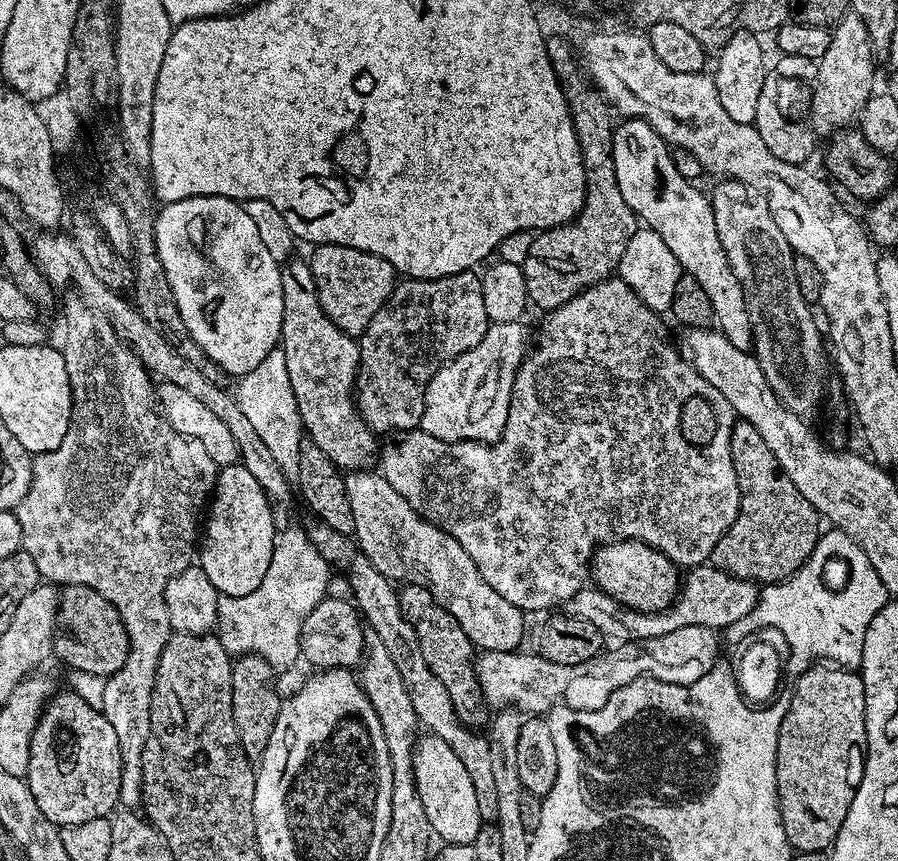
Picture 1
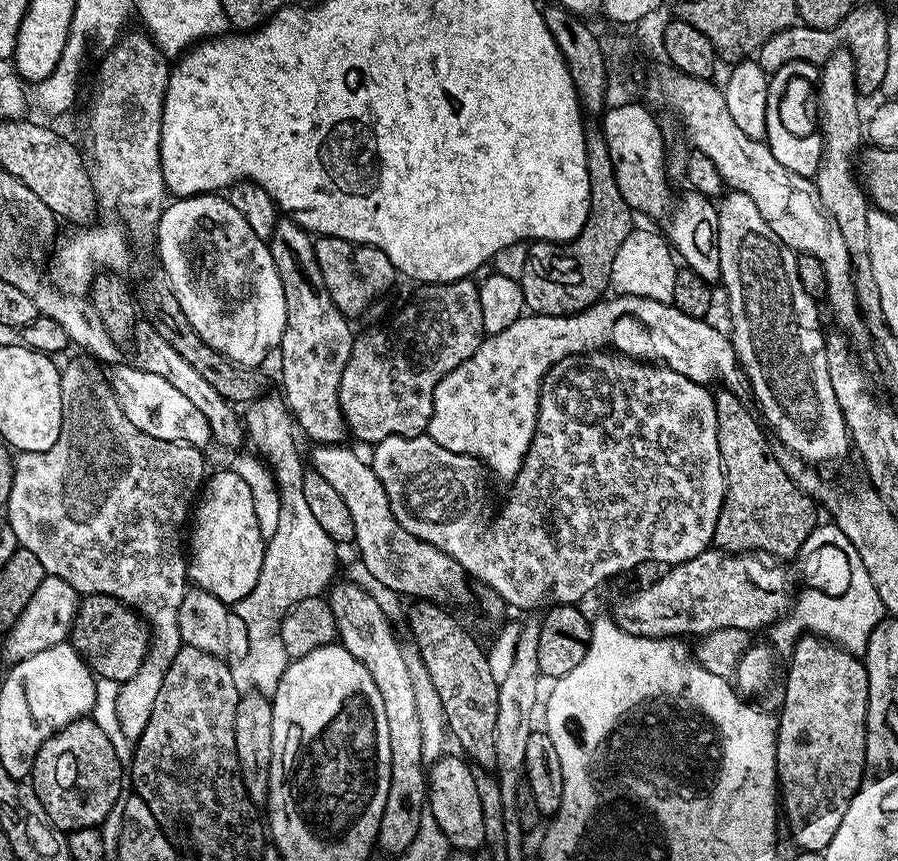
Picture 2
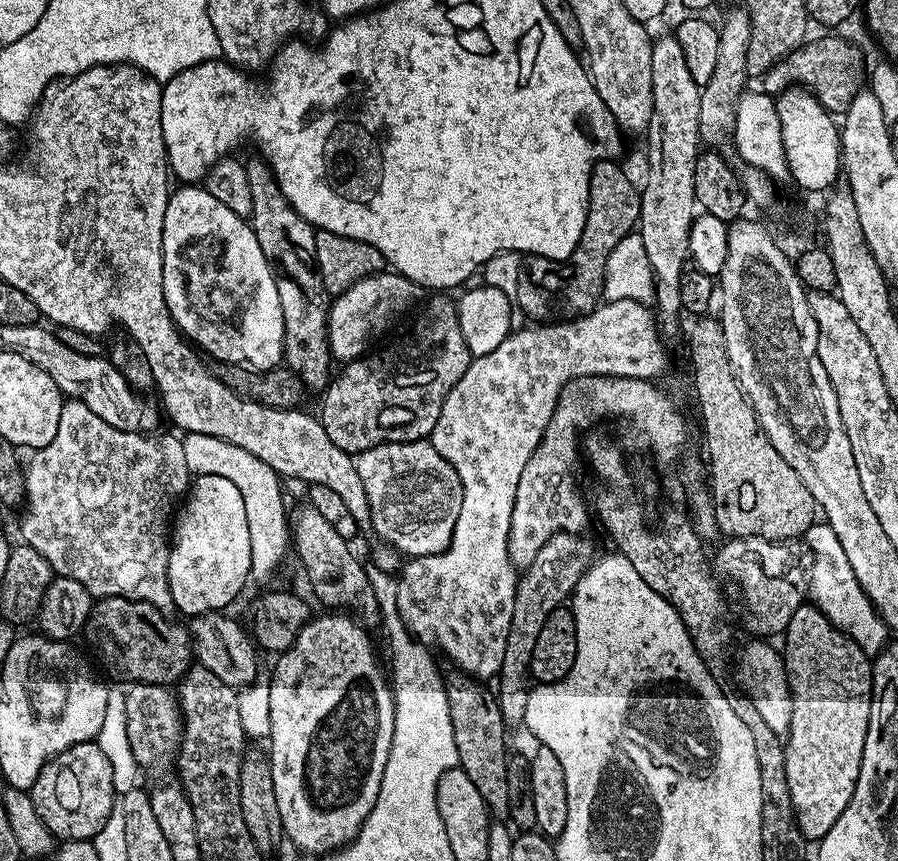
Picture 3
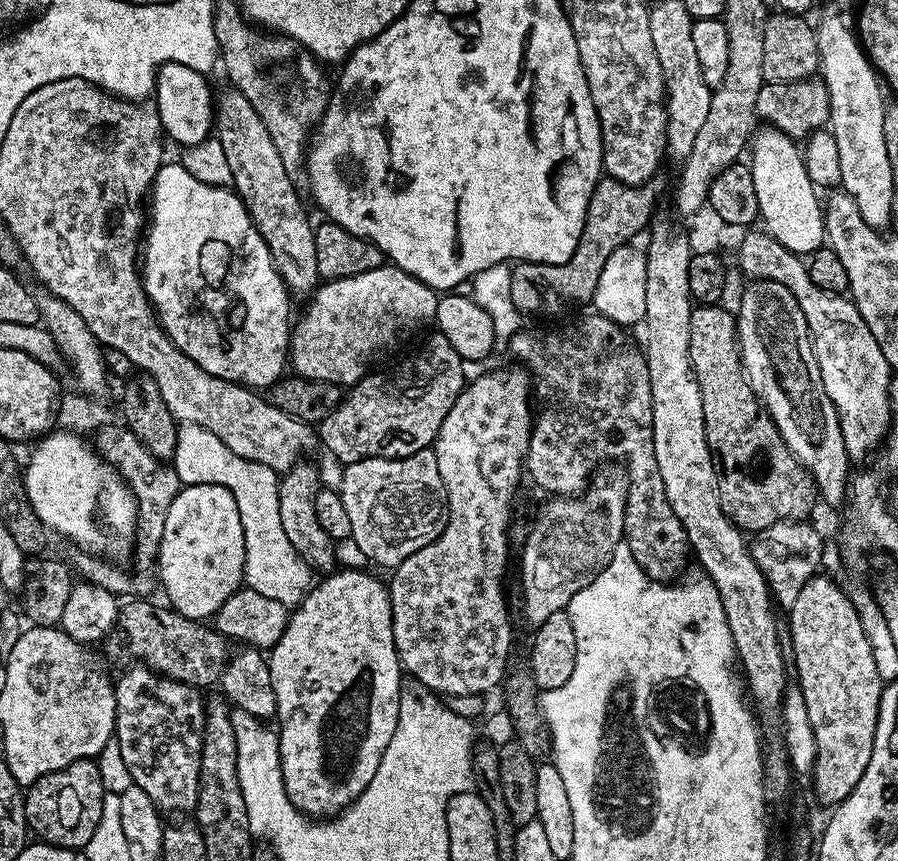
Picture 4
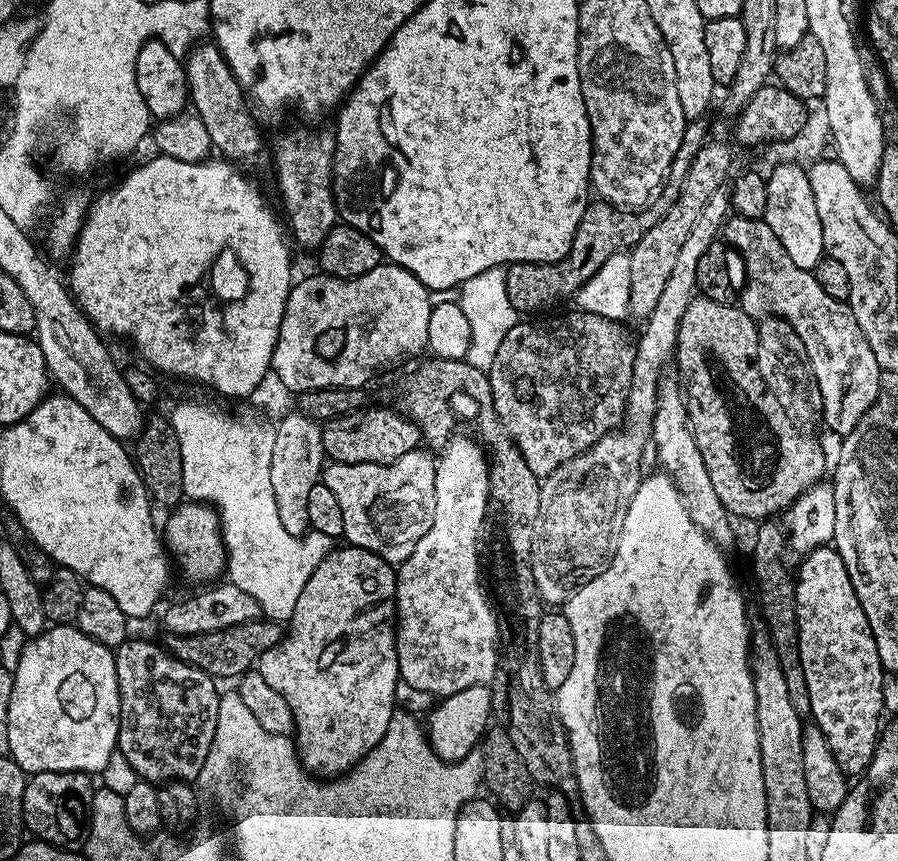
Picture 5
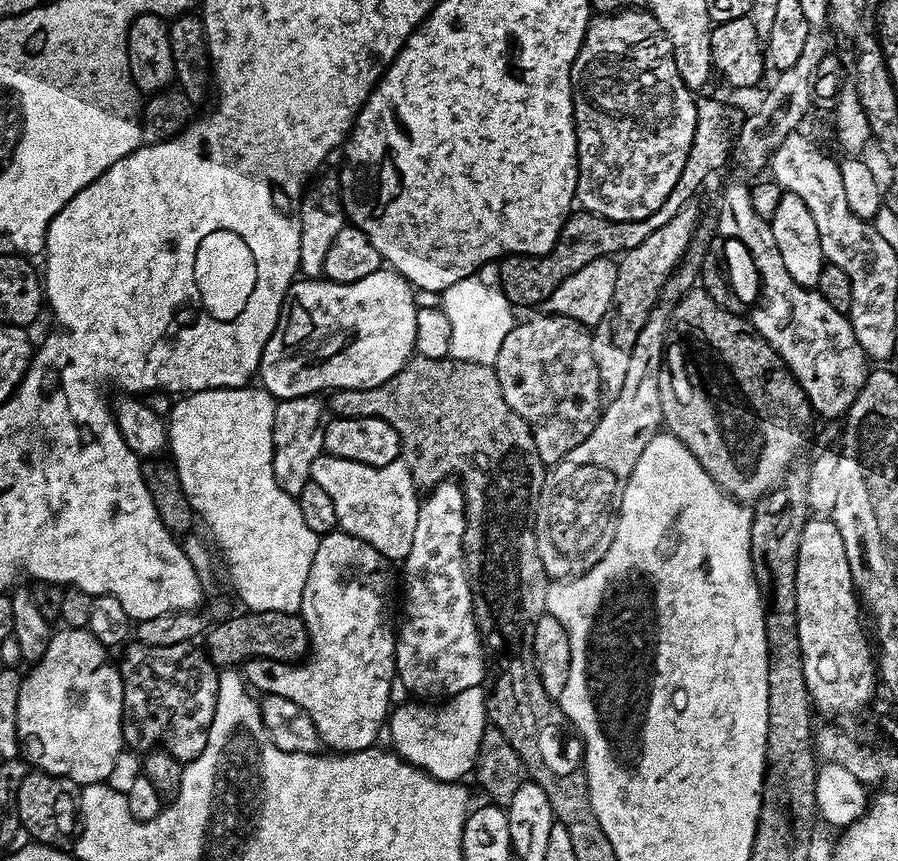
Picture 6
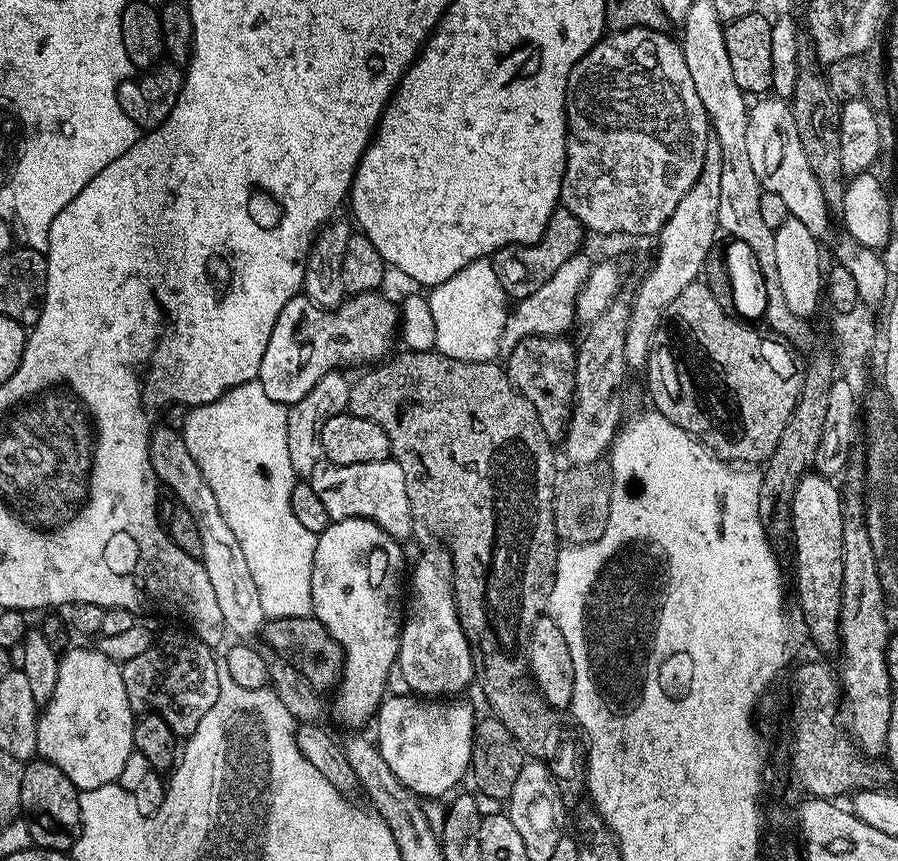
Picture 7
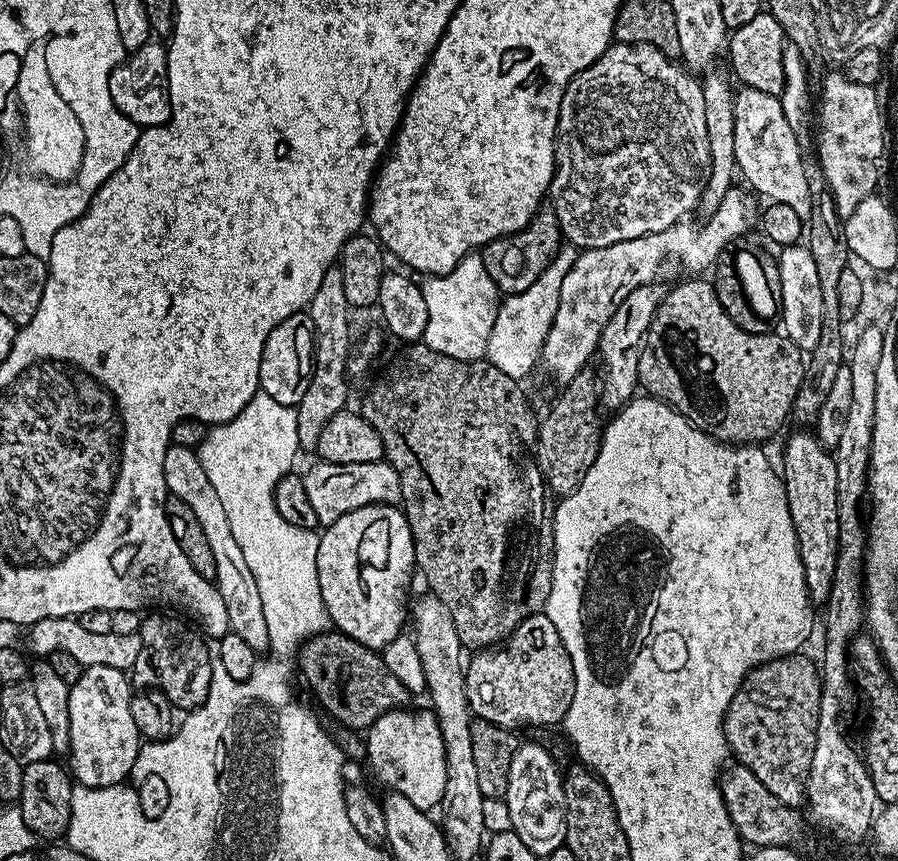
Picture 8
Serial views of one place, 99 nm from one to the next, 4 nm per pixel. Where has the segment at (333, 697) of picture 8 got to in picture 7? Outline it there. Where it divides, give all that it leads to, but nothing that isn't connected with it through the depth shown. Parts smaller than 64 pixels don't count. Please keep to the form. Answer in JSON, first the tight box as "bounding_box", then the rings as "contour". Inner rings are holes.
{"bounding_box":[262,616,344,694],"contour":[[[277,616],[265,623],[262,640],[270,650],[280,655],[310,682],[315,692],[328,694],[335,689],[340,675],[344,672],[344,648],[330,638],[330,630],[322,626],[316,617],[310,616]]]}

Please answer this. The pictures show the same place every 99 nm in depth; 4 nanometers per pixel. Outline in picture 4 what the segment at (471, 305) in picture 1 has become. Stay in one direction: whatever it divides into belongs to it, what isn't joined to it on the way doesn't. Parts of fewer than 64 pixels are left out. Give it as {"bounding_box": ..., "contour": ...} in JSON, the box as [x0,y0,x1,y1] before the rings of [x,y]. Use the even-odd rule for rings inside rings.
{"bounding_box":[319,334,465,466],"contour":[[[433,334],[413,356],[406,357],[401,364],[396,364],[385,372],[369,371],[357,384],[351,385],[340,404],[319,424],[319,443],[323,447],[325,444],[329,454],[337,456],[344,466],[379,456],[397,460],[423,448],[432,448],[446,414],[450,414],[450,406],[454,406],[454,402],[464,391],[464,368],[465,361],[461,360],[454,346],[450,346],[448,339]]]}

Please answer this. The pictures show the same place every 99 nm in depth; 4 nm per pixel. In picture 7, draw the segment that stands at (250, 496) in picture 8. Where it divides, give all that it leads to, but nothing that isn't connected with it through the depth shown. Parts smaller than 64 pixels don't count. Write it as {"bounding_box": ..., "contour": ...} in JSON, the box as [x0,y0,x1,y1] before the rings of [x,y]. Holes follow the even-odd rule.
{"bounding_box":[183,379,317,618],"contour":[[[259,379],[251,380],[245,384],[239,384],[230,388],[226,394],[222,394],[214,402],[209,404],[197,404],[187,409],[188,416],[185,419],[183,435],[186,447],[190,450],[190,455],[202,470],[202,476],[206,482],[210,484],[210,489],[214,492],[215,501],[222,512],[222,517],[234,532],[238,544],[242,548],[243,557],[250,568],[250,574],[258,586],[259,601],[262,602],[262,608],[268,618],[277,616],[310,616],[312,615],[312,595],[310,594],[310,574],[312,573],[312,563],[314,562],[314,550],[316,549],[317,533],[306,530],[306,526],[301,526],[298,518],[294,518],[294,510],[290,510],[290,494],[294,490],[294,486],[298,483],[298,477],[294,466],[290,466],[290,450],[286,450],[286,418],[288,417],[288,408],[283,404],[274,402],[274,398],[270,398],[266,394],[266,390],[262,390]]]}

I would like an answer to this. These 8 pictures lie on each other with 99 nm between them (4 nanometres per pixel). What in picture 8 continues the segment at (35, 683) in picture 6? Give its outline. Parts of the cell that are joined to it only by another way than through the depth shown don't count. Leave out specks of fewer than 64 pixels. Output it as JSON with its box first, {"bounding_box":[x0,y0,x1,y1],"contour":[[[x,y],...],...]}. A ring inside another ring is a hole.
{"bounding_box":[70,666,142,788],"contour":[[[90,666],[70,684],[70,772],[81,788],[120,786],[129,779],[142,737],[130,715],[134,688],[129,677],[114,666]]]}

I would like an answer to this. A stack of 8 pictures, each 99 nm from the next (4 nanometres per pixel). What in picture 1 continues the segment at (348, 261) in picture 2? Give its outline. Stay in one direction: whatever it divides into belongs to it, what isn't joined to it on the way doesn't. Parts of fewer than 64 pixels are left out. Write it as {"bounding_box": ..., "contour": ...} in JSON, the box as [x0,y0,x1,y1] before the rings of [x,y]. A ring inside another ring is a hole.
{"bounding_box":[311,244,398,338],"contour":[[[317,244],[311,251],[316,297],[326,318],[330,318],[330,322],[347,336],[359,338],[396,287],[398,273],[395,266],[386,258],[341,244]]]}

